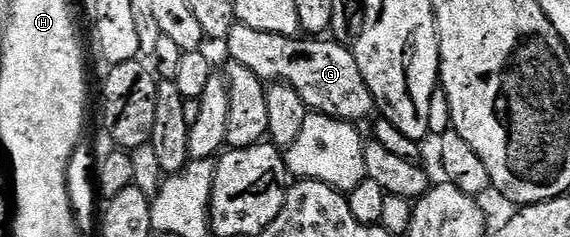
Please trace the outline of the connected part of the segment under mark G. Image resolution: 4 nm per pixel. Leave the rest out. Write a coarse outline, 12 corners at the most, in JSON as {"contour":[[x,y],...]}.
{"contour":[[237,22],[227,57],[353,124],[376,99],[355,53]]}

